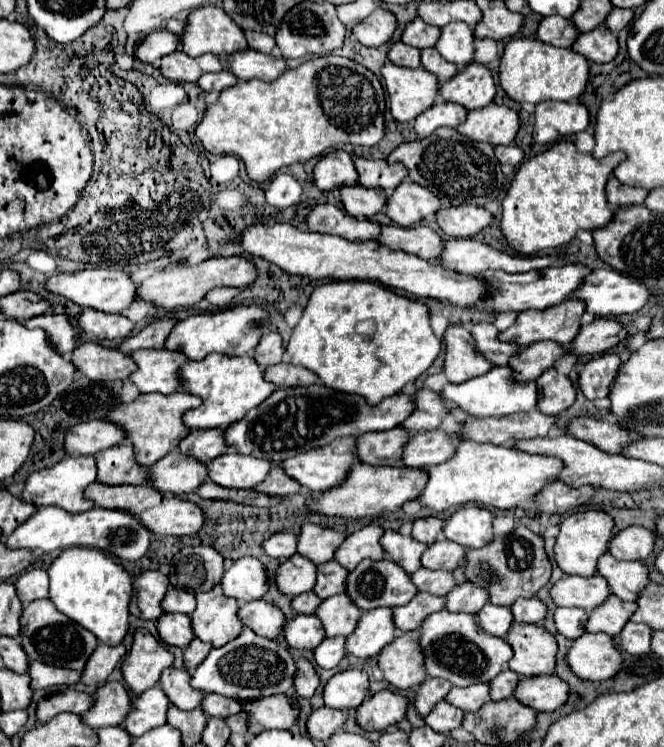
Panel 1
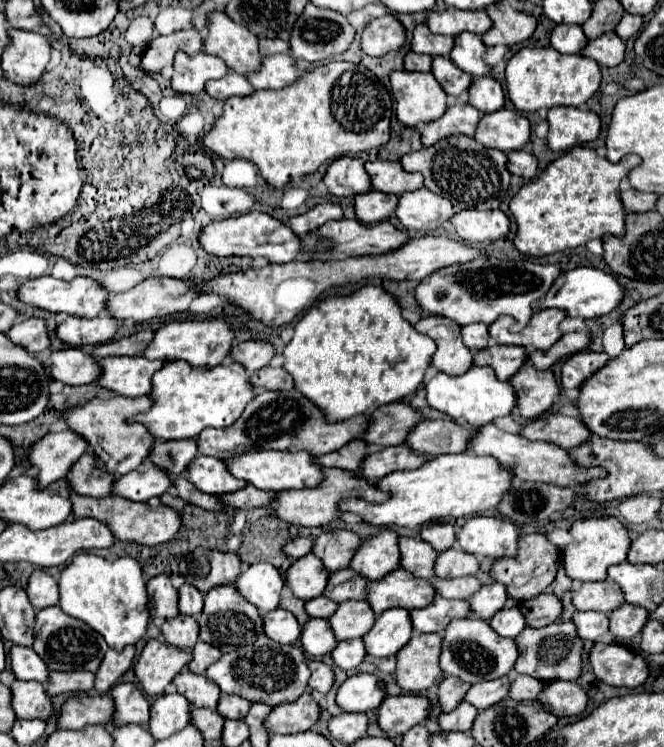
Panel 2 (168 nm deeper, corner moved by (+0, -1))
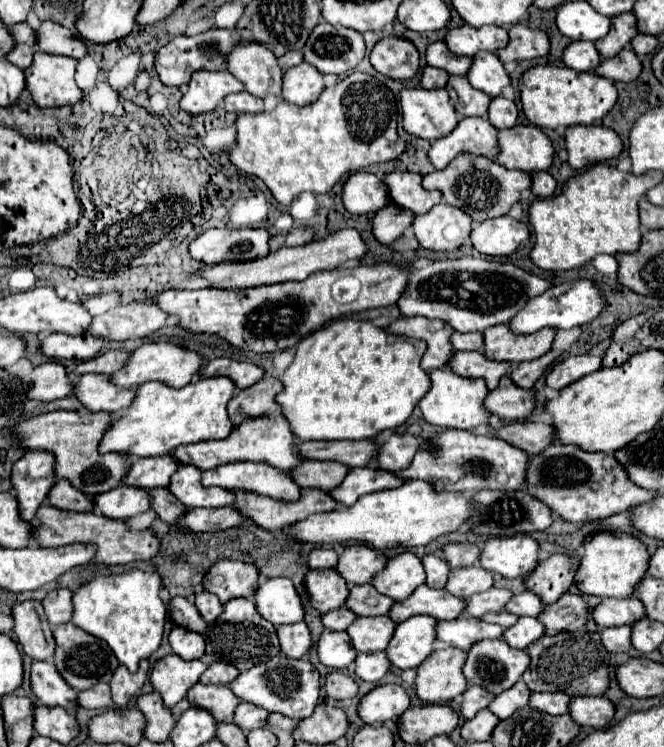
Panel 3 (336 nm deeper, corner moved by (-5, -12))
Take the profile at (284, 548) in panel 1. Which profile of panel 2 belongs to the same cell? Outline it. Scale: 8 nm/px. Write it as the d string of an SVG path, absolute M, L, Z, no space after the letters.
M299 537L299 539L291 541L291 543L287 543L283 551L287 553L287 557L289 557L289 559L293 559L293 561L295 561L295 559L299 559L299 557L307 555L311 549L313 549L313 539Z

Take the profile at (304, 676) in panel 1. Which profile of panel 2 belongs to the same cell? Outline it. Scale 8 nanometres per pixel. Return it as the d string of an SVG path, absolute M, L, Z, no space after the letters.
M311 661L309 669L311 669L309 687L315 689L315 691L321 691L321 693L329 693L329 689L335 683L333 669L327 663L323 663L323 661Z

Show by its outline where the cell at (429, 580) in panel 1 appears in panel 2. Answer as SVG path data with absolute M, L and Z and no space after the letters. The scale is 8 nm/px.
M457 577L457 579L433 579L433 587L441 597L447 599L469 599L475 591L483 587L477 577Z

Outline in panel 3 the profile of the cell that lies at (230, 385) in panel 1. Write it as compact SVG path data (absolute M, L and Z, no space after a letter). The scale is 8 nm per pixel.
M214 376L214 378L202 378L194 384L186 384L184 388L170 388L168 384L158 382L146 382L138 386L136 398L130 408L122 410L120 420L110 426L110 430L104 434L100 442L100 452L124 452L128 456L162 456L170 454L178 446L202 442L202 440L222 440L224 436L230 436L234 430L234 424L228 416L226 404L234 396L236 384L226 376Z

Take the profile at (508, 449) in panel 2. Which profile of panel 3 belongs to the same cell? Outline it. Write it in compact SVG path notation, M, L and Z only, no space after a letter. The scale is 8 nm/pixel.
M446 430L438 438L430 440L438 450L420 450L406 470L398 476L404 480L426 480L438 490L520 490L526 488L526 464L528 454L520 448L510 446L502 438L478 436L468 430Z

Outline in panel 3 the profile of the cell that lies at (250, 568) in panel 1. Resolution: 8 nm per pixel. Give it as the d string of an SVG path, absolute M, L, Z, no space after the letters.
M268 578L260 584L254 594L254 604L258 614L274 626L300 622L304 618L300 596L288 578Z

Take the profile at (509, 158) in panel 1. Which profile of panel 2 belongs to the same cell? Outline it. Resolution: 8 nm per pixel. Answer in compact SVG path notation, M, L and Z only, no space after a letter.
M521 149L517 153L509 153L507 169L513 175L519 175L519 177L525 177L525 179L533 179L533 177L537 177L537 159L531 153Z

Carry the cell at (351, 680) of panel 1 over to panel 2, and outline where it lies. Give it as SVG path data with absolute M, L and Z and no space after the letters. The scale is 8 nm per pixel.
M359 673L349 677L337 693L337 705L343 711L375 711L387 697L385 685L377 675Z

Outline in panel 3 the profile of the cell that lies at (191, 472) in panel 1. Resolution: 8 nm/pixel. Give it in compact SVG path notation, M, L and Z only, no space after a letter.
M118 486L110 492L98 494L94 502L96 502L96 512L118 520L132 518L150 508L150 500L146 500L144 488L126 488L126 486Z

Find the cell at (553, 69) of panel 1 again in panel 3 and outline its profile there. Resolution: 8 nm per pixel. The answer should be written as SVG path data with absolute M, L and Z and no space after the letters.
M532 66L522 76L522 110L526 118L540 128L594 124L608 114L616 98L618 94L612 80L594 72L574 72L566 66Z

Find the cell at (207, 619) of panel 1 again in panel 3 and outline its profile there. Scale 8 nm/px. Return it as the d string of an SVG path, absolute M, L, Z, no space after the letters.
M234 598L226 602L222 616L206 628L204 638L206 638L206 656L210 662L234 664L240 672L246 672L252 666L280 652L276 628L268 620L262 620L262 616L256 612L254 602L248 598Z

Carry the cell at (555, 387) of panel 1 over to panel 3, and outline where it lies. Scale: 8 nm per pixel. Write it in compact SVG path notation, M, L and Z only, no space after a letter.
M504 376L500 380L500 386L488 394L486 408L502 420L516 422L532 416L534 402L536 402L534 390L518 388L518 384L510 380L510 376Z

